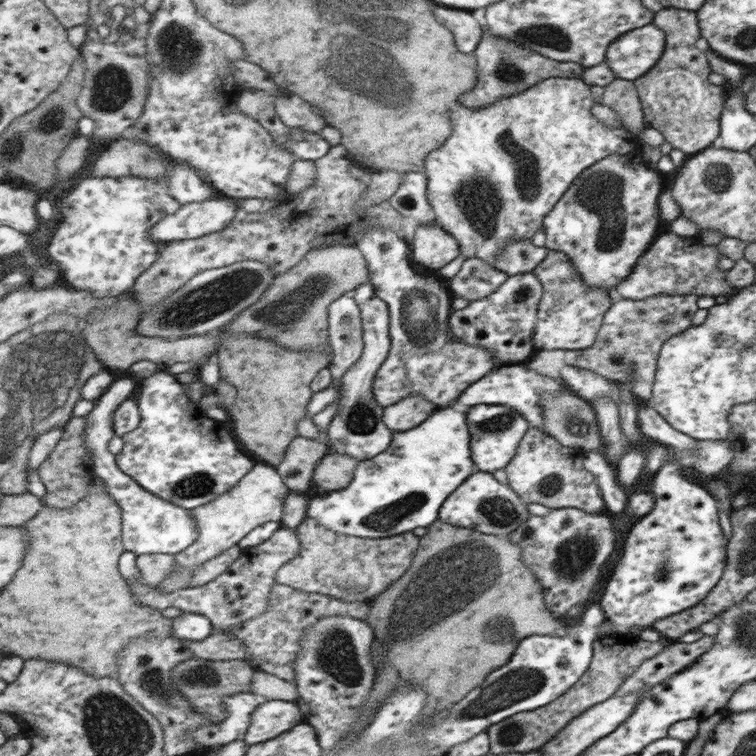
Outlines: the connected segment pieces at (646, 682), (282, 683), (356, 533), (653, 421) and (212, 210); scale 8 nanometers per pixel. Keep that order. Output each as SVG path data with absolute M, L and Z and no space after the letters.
M704 635L692 643L674 641L656 657L644 661L639 670L631 678L627 678L625 684L613 696L632 694L658 685L666 678L686 669L702 653L714 646L714 643L714 635Z
M260 670L255 671L249 692L263 696L268 701L283 699L286 702L294 702L299 697L299 689L293 681Z
M452 407L438 408L430 414L426 421L422 424L405 431L392 431L394 436L391 438L391 444L388 448L376 457L372 457L360 461L353 472L352 480L344 487L338 490L326 492L324 496L314 496L307 504L307 517L312 517L320 523L320 526L326 527L328 530L336 533L346 534L356 538L390 538L402 534L402 532L410 533L414 528L426 528L434 525L439 520L440 506L449 494L452 494L466 478L476 474L479 470L471 459L470 452L470 432L468 432L468 423L466 422L465 409L453 409Z
M639 401L638 405L637 423L644 436L653 442L660 442L677 451L690 451L691 453L697 451L695 438L674 430L657 410L648 407L646 403Z
M221 195L204 202L183 205L174 214L157 222L149 230L149 235L159 244L206 237L230 226L241 213L242 210L232 199L226 200Z

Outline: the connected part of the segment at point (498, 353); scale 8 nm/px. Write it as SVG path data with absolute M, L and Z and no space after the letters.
M532 272L509 276L493 294L472 301L463 309L451 311L452 337L460 342L472 343L472 346L481 346L489 352L493 352L493 356L502 365L524 363L534 350L533 333L537 324L537 310L542 296L542 283L532 275Z

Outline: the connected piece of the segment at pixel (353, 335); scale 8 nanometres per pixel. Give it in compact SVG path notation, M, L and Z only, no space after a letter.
M344 294L336 302L332 302L327 313L330 315L330 341L333 349L333 356L329 364L329 371L333 378L333 383L341 391L342 379L349 368L360 358L363 351L363 329L362 318L359 306L353 300L352 295Z

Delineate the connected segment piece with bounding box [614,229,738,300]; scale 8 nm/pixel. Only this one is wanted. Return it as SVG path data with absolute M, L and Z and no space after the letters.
M666 229L656 237L656 242L652 243L648 253L644 254L639 262L640 265L636 266L634 273L614 287L622 298L644 300L644 298L662 296L662 294L666 296L696 294L718 297L738 290L726 281L728 271L718 269L719 250L715 249L715 245L701 244L698 236L684 237Z

